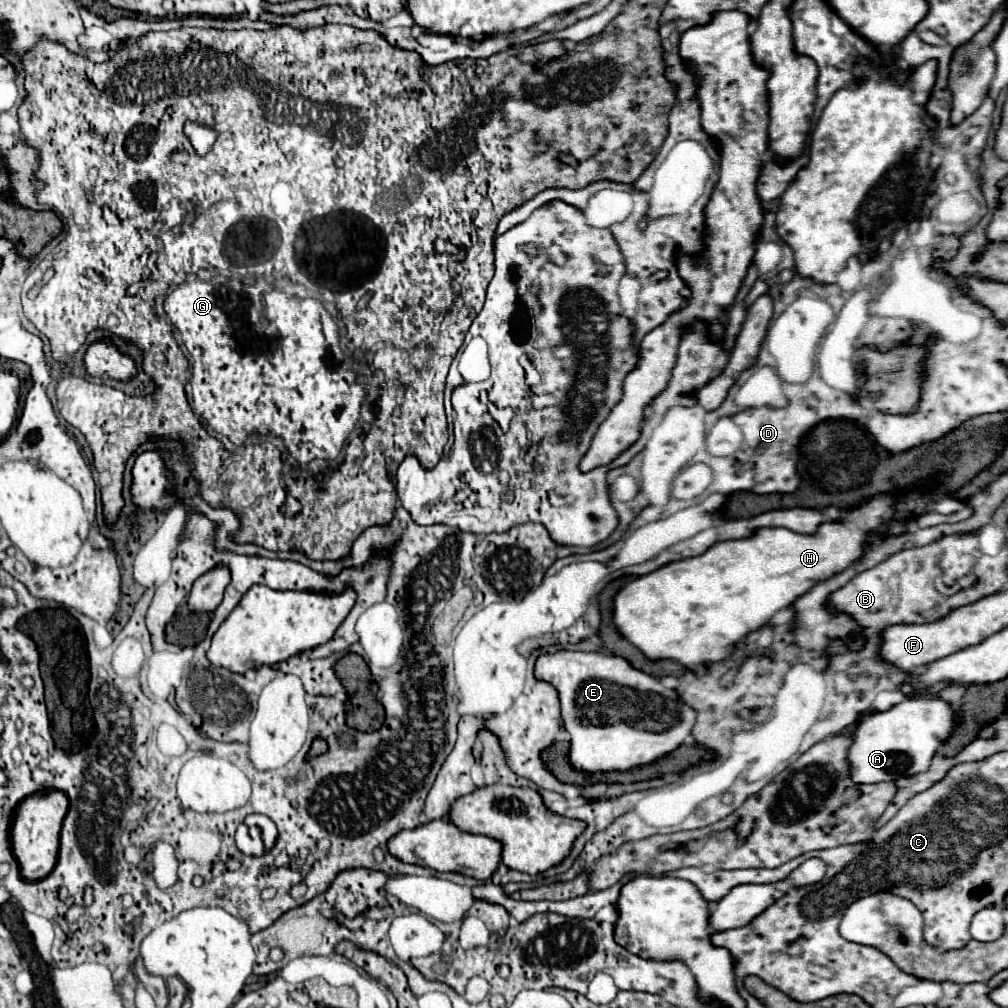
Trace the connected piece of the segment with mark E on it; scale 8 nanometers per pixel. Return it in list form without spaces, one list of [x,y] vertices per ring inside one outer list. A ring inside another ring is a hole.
[[[557,650],[535,662],[535,680],[549,682],[561,702],[561,722],[569,732],[569,764],[577,772],[613,772],[645,766],[667,756],[691,734],[695,710],[687,708],[657,678],[603,652]]]

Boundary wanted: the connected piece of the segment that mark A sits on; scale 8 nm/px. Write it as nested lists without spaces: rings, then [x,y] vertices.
[[[933,696],[905,698],[887,712],[867,714],[855,728],[853,744],[847,752],[849,778],[855,784],[895,782],[905,776],[927,772],[939,744],[957,726],[955,710]]]

